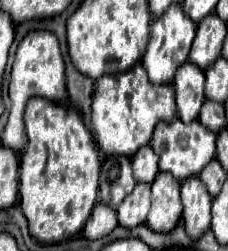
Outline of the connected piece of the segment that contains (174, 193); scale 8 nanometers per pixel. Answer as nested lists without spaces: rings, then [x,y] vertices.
[[[159,172],[155,182],[151,184],[151,210],[147,216],[149,228],[155,232],[171,232],[181,220],[181,198],[179,198],[179,182],[169,172]]]

